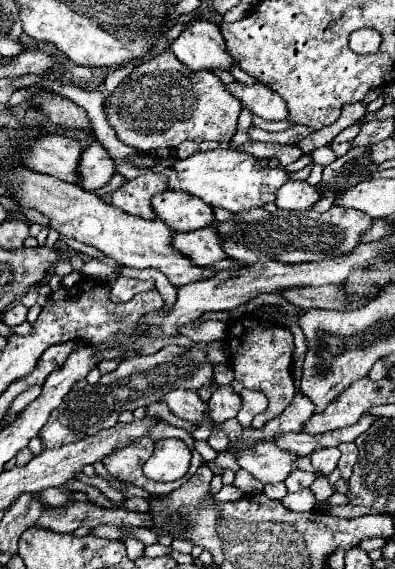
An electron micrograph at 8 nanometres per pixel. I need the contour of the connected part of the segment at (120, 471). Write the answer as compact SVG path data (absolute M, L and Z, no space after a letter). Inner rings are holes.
M159 421L151 431L147 431L147 435L143 435L143 437L139 437L139 439L135 439L135 441L131 441L127 447L123 447L123 449L117 449L117 451L113 451L111 455L107 455L107 457L103 457L103 461L101 461L103 465L105 465L105 469L113 475L113 477L117 477L117 479L121 479L121 481L129 481L129 483L133 483L133 485L137 485L137 487L141 487L141 489L145 489L145 491L149 491L151 495L155 495L155 497L161 497L161 495L167 495L167 493L171 493L171 491L175 491L177 487L181 487L201 465L203 465L203 459L201 459L201 455L197 455L195 453L195 449L193 449L193 437L191 437L191 433L189 431L185 431L185 429L179 429L179 427L173 427L173 425L169 425L169 423L165 423L165 421ZM167 437L185 437L185 443L189 445L189 449L191 449L191 453L193 453L193 459L191 459L191 467L189 467L189 471L187 471L187 475L183 477L183 479L179 479L179 481L173 481L173 483L162 483L151 481L151 479L147 479L147 477L139 477L139 475L143 475L143 465L145 465L145 461L151 457L151 453L153 453L153 445L159 441L159 439L167 439Z

